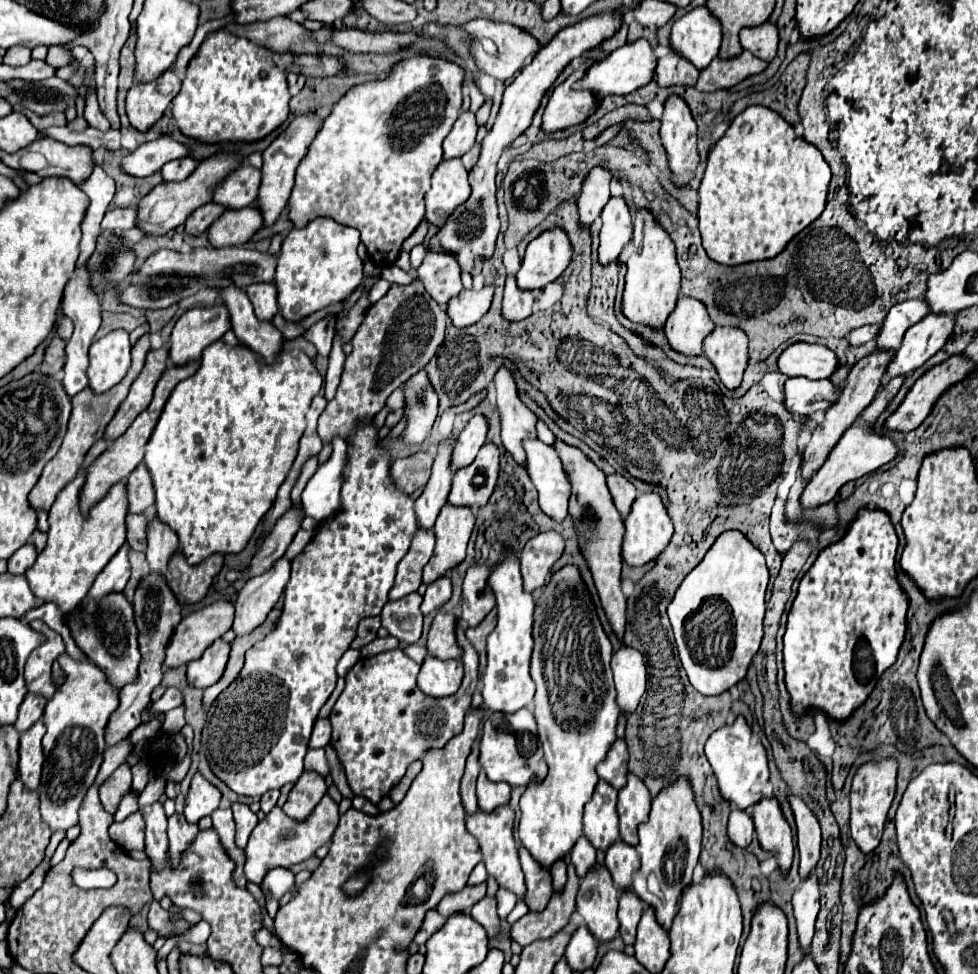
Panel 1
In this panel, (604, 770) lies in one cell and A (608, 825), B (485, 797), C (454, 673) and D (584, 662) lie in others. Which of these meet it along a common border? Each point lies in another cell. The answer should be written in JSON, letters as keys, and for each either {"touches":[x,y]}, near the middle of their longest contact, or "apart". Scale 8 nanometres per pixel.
{"A":{"touches":[609,783]},"B":"apart","C":"apart","D":{"touches":[603,759]}}

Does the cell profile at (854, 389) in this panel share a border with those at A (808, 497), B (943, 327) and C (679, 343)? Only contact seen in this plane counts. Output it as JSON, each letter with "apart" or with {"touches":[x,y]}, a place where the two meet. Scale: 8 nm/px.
{"A":{"touches":[841,437]},"B":{"touches":[886,366]},"C":"apart"}

